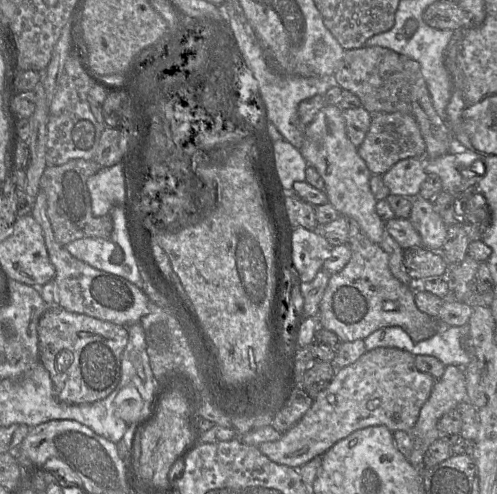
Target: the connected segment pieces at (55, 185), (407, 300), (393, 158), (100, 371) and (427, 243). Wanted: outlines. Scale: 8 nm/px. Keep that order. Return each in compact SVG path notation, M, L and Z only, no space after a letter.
M71 159L59 166L47 166L40 178L39 186L47 198L47 216L56 241L66 245L81 238L108 238L113 230L109 216L94 216L91 199L86 187L87 179L101 167L94 160Z
M355 220L348 221L347 244L351 249L351 259L329 279L319 304L319 325L335 333L341 342L364 340L373 332L386 327L400 327L413 342L433 337L445 325L417 308L414 299L417 287L404 285L396 279L389 268L389 255L380 244L368 239Z
M395 112L371 115L370 128L363 143L357 149L359 156L365 161L372 174L382 176L403 159L425 157L426 145L412 114Z
M48 306L38 322L39 360L48 371L56 398L65 404L87 404L106 398L120 382L127 327Z
M413 199L409 221L419 233L422 247L439 252L445 243L448 226L434 210L431 200Z

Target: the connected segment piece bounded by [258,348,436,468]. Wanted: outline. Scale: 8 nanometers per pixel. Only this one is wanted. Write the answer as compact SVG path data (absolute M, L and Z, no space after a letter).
M397 348L367 351L355 363L337 370L328 387L313 399L310 409L292 428L281 433L280 439L264 442L258 449L277 464L300 468L360 429L385 426L392 433L410 433L435 381L416 368L415 356L407 351Z

